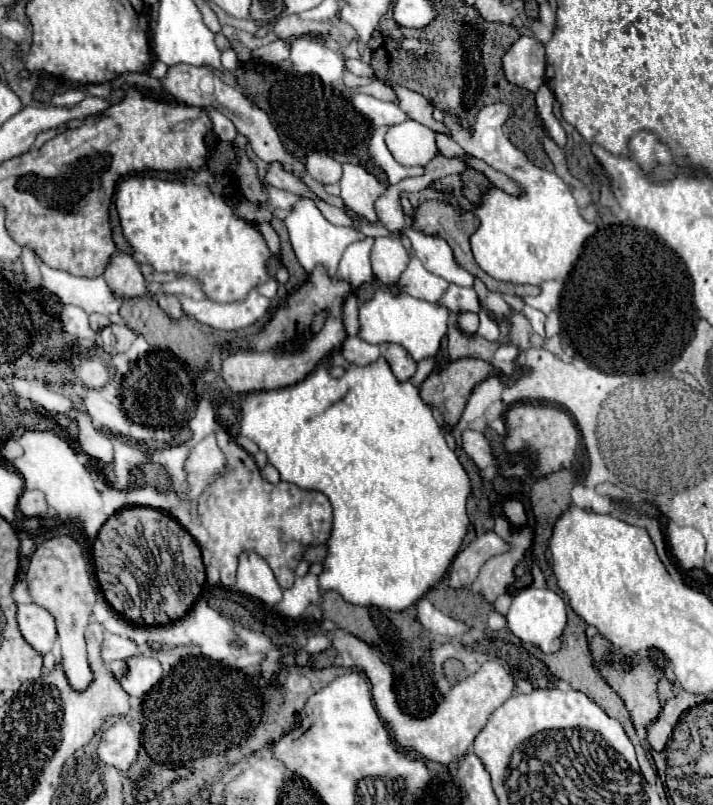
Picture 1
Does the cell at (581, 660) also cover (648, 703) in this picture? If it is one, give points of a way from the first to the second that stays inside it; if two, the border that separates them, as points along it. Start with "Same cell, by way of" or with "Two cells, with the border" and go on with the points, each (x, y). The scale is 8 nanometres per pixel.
Two cells, with the border (588, 638), (593, 665), (599, 670), (601, 677), (607, 682), (607, 685), (610, 685), (611, 689), (621, 697), (629, 712), (634, 728), (639, 734)

